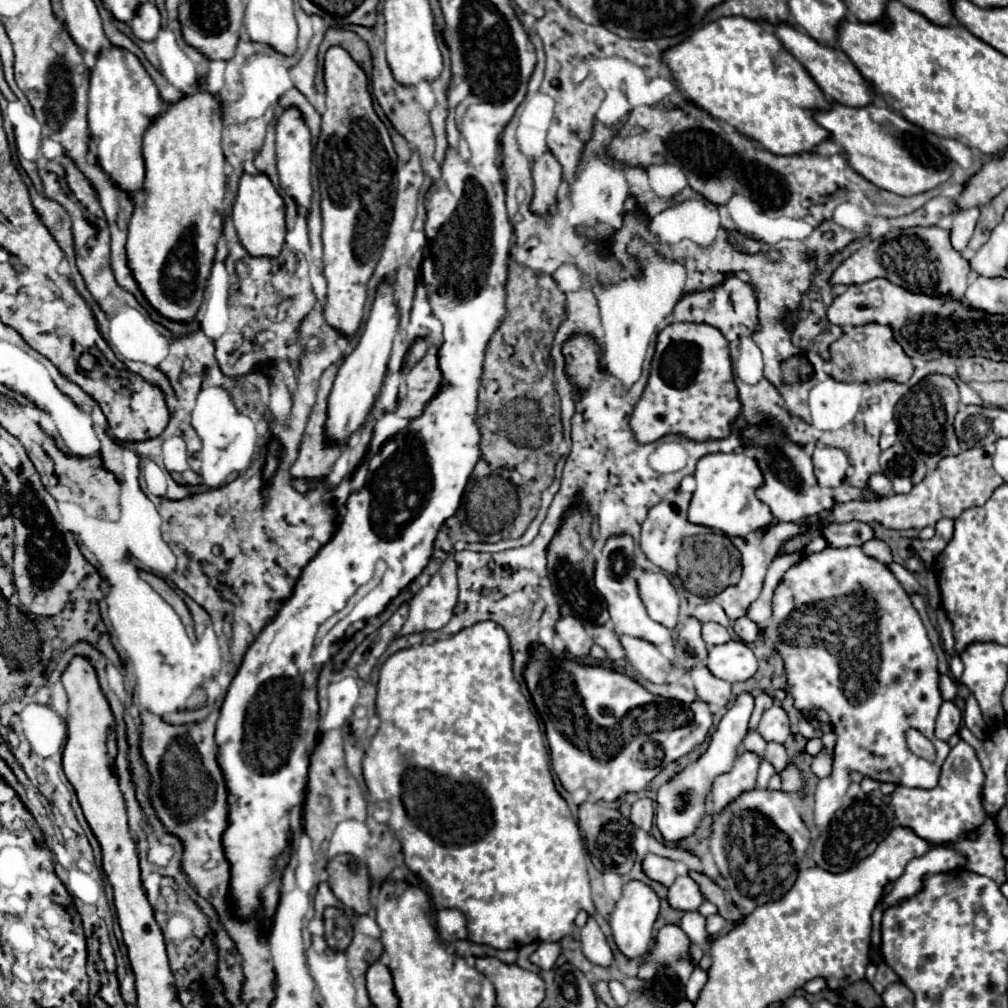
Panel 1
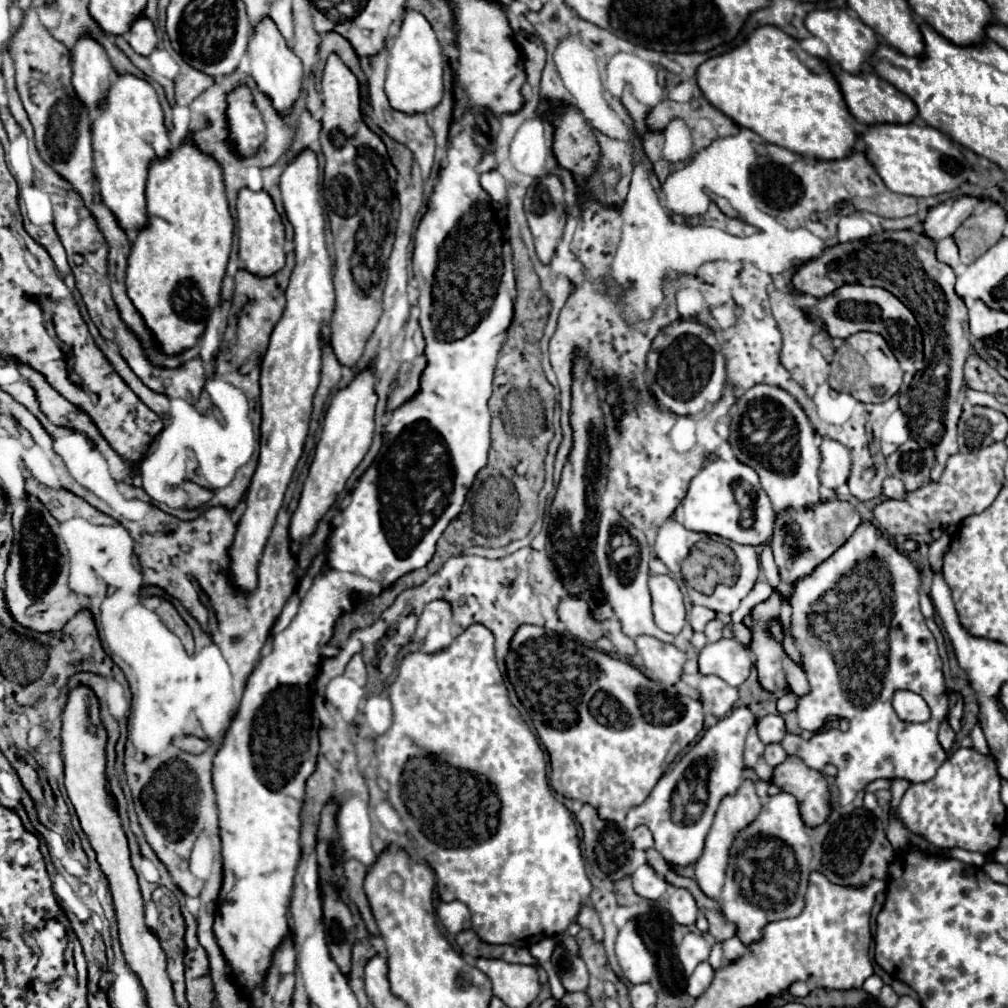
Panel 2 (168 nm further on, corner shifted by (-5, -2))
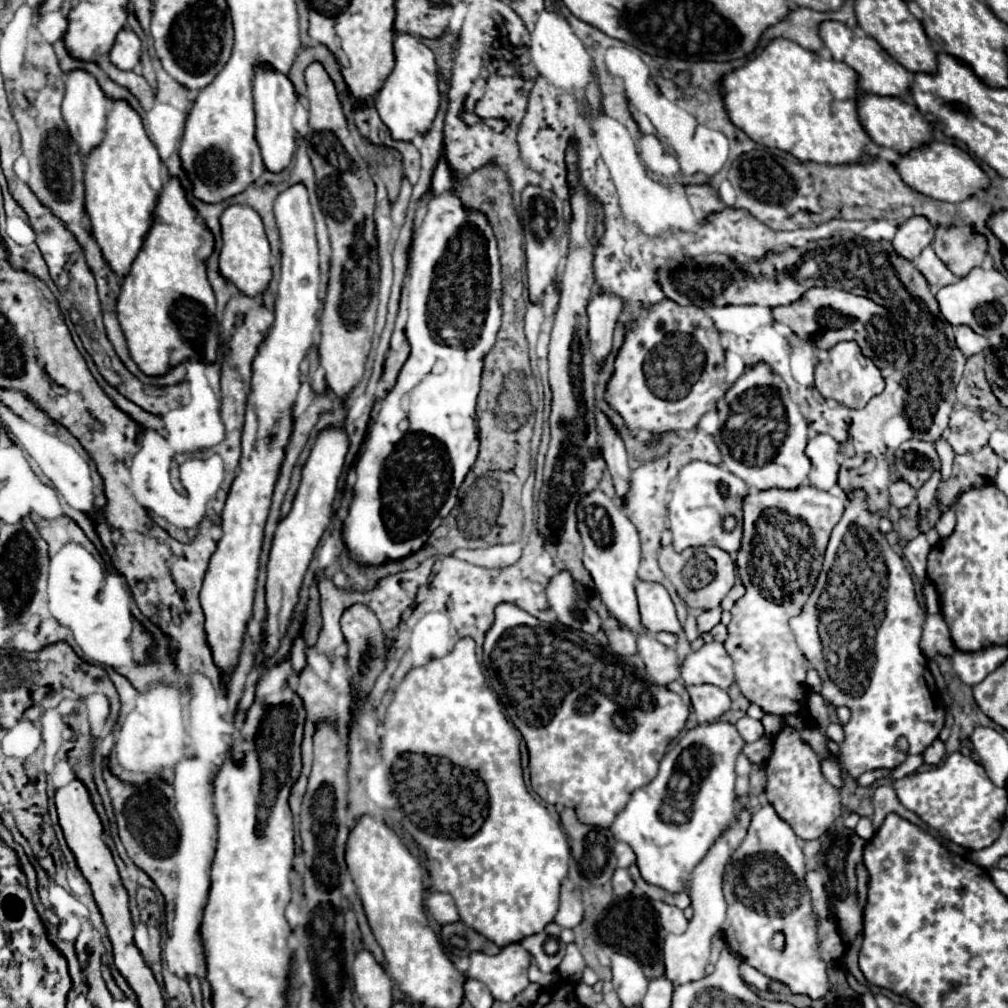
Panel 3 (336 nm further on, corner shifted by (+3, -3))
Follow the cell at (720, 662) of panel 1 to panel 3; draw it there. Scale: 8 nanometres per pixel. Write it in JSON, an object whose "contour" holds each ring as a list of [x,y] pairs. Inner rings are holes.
{"contour":[[[719,642],[703,644],[699,650],[691,652],[681,666],[681,676],[685,684],[715,684],[727,690],[735,682],[733,662],[727,650]]]}

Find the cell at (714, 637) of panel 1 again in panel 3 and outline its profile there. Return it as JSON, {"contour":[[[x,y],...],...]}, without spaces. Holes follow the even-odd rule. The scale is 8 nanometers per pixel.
{"contour":[[[713,608],[713,610],[705,610],[703,614],[697,616],[697,628],[699,634],[709,632],[713,626],[717,626],[721,622],[721,608]]]}

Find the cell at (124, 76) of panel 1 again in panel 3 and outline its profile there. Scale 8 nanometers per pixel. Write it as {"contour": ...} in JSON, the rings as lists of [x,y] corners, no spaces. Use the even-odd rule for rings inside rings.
{"contour":[[[113,100],[107,114],[105,138],[87,154],[83,168],[85,210],[91,218],[91,232],[113,272],[123,278],[153,224],[153,208],[163,186],[163,162],[159,152],[149,140],[141,116],[127,100]]]}

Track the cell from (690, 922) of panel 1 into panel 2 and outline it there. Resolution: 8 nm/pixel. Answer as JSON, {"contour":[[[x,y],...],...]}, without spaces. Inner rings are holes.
{"contour":[[[701,963],[701,967],[697,967],[689,979],[687,979],[687,987],[685,993],[691,997],[699,997],[713,981],[713,969],[709,967],[709,963]]]}

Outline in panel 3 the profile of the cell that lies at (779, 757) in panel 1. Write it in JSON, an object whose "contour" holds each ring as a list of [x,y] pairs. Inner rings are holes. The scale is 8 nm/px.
{"contour":[[[759,738],[757,742],[751,742],[751,744],[745,744],[743,746],[743,754],[747,754],[747,758],[757,764],[757,766],[763,766],[769,756],[771,756],[771,740],[769,738]]]}

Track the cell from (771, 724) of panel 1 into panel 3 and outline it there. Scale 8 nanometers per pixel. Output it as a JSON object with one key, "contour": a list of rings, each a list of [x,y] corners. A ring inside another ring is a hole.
{"contour":[[[743,716],[741,720],[737,720],[735,726],[737,726],[737,730],[739,730],[739,734],[743,736],[745,742],[755,742],[761,736],[765,736],[765,728],[763,728],[761,720],[753,720],[749,716]]]}

